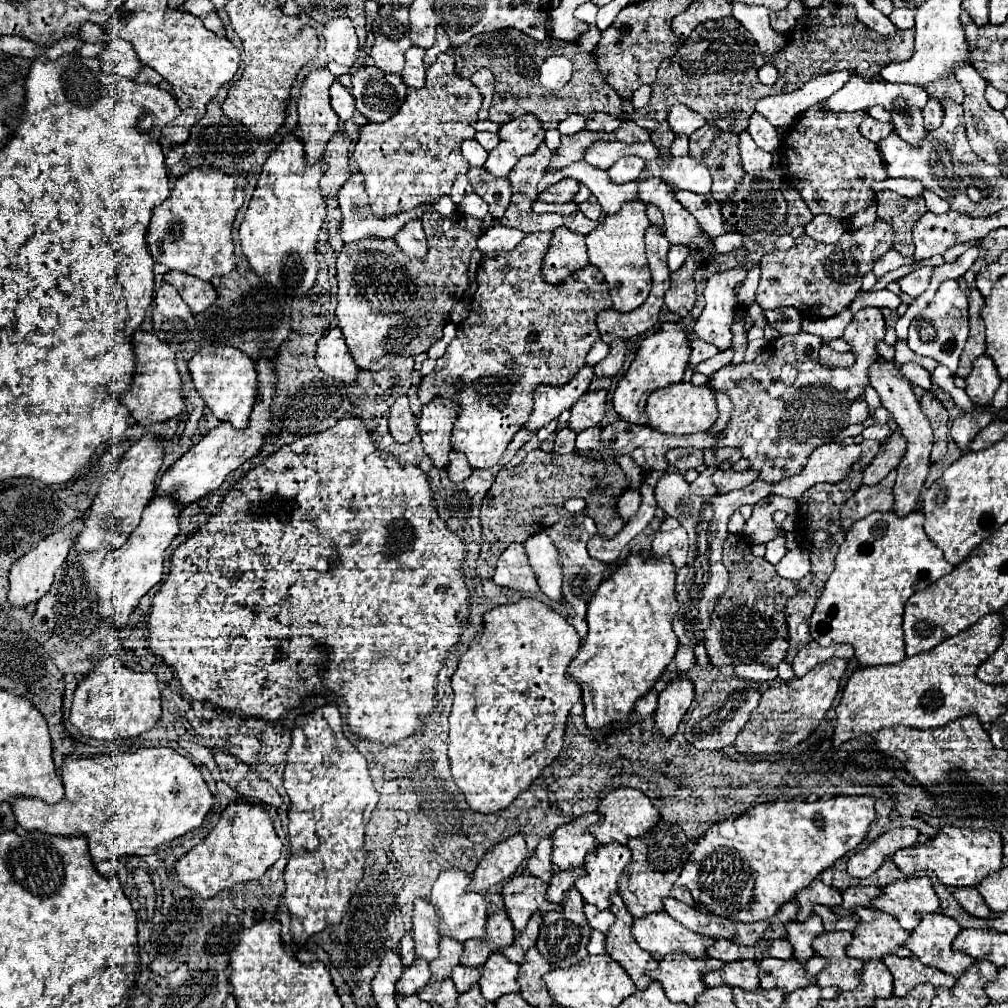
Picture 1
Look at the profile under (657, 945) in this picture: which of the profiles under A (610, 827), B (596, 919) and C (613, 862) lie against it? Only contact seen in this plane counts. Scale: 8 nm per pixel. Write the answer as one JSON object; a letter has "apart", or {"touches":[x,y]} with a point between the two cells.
{"A":"apart","B":"apart","C":"apart"}

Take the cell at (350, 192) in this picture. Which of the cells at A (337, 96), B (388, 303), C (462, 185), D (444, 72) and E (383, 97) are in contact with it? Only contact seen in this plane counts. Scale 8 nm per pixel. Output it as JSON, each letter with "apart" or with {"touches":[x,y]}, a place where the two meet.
{"A":"apart","B":{"touches":[438,213]},"C":{"touches":[452,200]},"D":{"touches":[384,216]},"E":"apart"}

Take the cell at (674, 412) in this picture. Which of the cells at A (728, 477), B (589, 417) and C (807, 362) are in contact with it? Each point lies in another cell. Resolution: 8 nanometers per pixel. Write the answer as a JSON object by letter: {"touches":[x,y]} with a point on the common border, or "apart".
{"A":"apart","B":"apart","C":{"touches":[673,433]}}

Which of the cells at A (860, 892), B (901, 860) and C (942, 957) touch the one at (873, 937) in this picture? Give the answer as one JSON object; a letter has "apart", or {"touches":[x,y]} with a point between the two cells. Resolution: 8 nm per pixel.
{"A":{"touches":[862,906]},"B":"apart","C":{"touches":[908,946]}}

